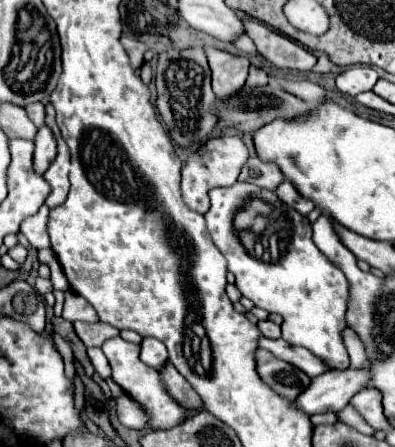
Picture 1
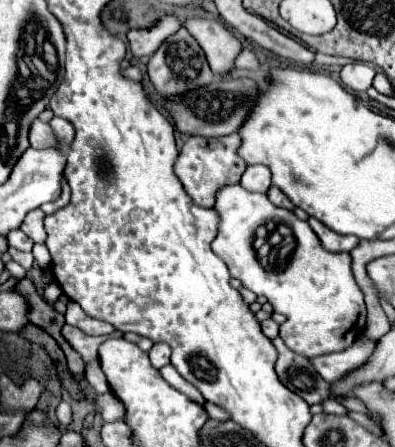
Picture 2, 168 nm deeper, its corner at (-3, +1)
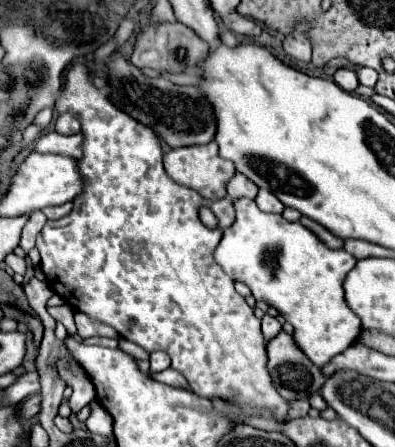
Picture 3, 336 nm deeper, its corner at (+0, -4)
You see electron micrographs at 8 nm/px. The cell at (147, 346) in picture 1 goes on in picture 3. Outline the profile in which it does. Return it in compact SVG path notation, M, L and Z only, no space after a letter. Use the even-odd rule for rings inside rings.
M153 352L151 354L151 370L153 372L165 370L165 368L169 368L169 364L171 364L171 360L169 360L169 356L165 352Z

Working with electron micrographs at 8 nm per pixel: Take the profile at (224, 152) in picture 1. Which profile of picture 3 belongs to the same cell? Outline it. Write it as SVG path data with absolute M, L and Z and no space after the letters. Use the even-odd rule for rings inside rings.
M209 142L203 146L185 146L185 148L173 148L163 156L163 166L165 172L181 186L193 188L197 190L203 198L225 198L225 186L229 182L229 178L235 174L235 166L233 162L229 164L229 160L223 160L219 156L217 144Z

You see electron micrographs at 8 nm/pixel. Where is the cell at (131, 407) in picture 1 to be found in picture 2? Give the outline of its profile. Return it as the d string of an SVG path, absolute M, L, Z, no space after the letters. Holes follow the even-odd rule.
M108 391L106 395L96 397L96 401L100 405L100 411L102 411L104 421L124 421L124 417L126 417L124 403L112 391Z

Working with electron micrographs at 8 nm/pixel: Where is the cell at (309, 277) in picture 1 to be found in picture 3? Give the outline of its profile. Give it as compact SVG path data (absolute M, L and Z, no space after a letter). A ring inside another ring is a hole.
M243 198L233 202L237 220L231 228L223 232L223 240L219 242L215 250L215 260L217 264L237 282L243 282L251 288L255 300L263 300L269 306L273 306L289 324L293 324L295 332L293 338L299 344L299 348L305 352L305 356L315 362L319 368L323 368L333 356L343 352L353 344L357 334L361 334L361 322L359 318L349 310L343 298L343 280L349 274L349 270L355 266L355 258L341 250L329 250L327 244L317 240L301 222L287 222L281 214L265 214L257 208L255 200ZM281 250L277 258L275 268L265 268L265 254Z

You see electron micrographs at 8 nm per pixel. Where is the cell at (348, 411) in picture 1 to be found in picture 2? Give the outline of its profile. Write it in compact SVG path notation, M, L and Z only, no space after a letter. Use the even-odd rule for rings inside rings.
M328 398L322 402L323 411L326 414L347 415L348 410L338 401Z

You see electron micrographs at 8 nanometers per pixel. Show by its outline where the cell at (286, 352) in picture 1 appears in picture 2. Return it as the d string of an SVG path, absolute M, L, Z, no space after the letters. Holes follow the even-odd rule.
M362 337L362 341L354 343L346 351L312 357L312 365L316 367L316 371L320 373L320 377L324 381L334 383L340 377L344 377L348 371L352 371L352 369L360 367L362 363L366 363L370 353L374 351L374 345L376 345L376 341L372 341L368 337Z

